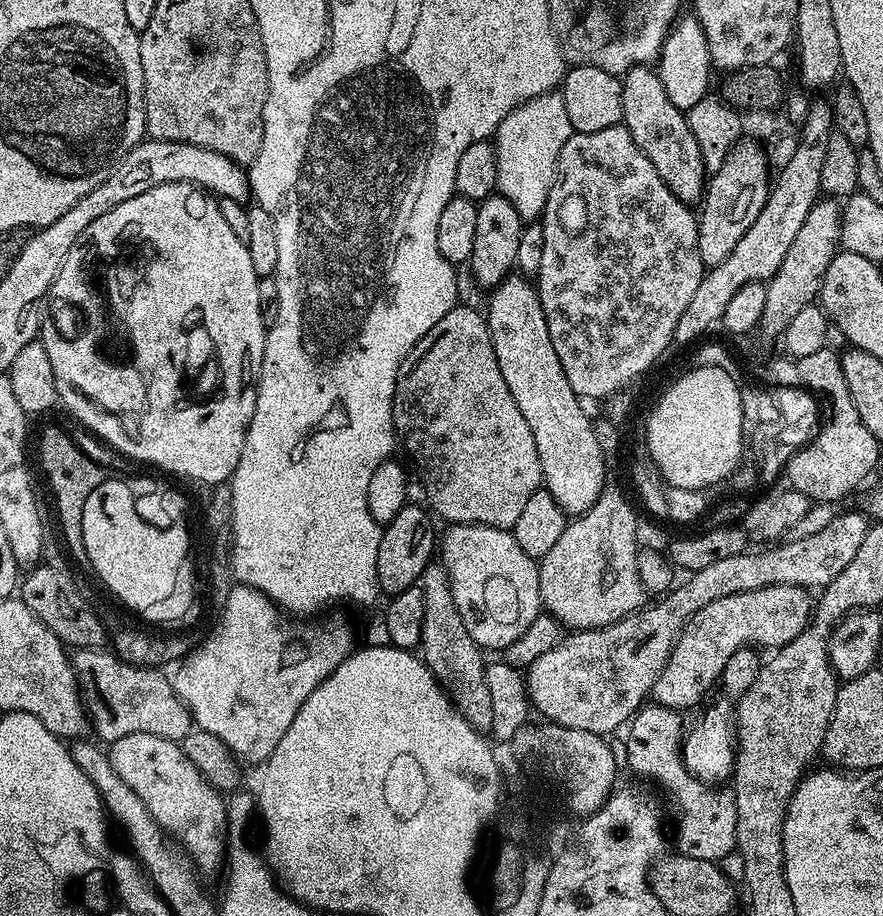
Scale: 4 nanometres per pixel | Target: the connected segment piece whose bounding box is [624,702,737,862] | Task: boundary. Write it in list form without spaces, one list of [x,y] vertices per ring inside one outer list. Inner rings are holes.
[[[648,702],[628,721],[628,737],[624,740],[628,764],[642,779],[653,780],[676,806],[677,851],[681,855],[699,860],[720,862],[728,853],[735,851],[737,808],[734,804],[724,806],[721,798],[715,794],[713,785],[697,780],[690,774],[690,770],[684,765],[684,757],[679,747],[664,748],[664,716],[665,709],[655,702]]]

